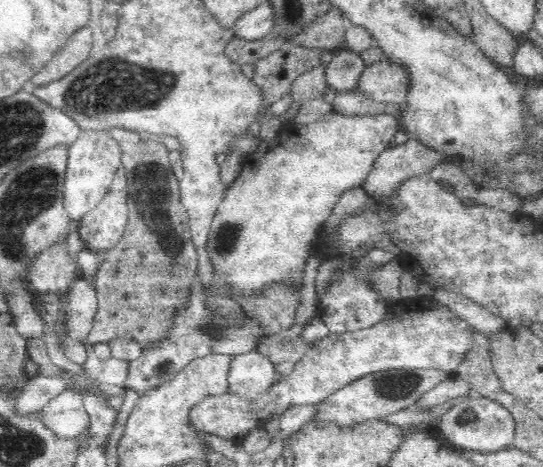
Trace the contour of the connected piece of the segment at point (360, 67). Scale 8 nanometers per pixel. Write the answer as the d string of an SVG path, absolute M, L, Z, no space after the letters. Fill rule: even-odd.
M351 50L336 53L333 60L326 65L326 86L333 88L337 93L353 90L365 67L359 53L353 53Z

